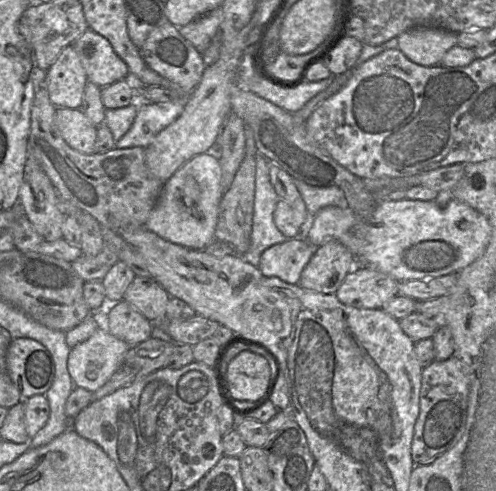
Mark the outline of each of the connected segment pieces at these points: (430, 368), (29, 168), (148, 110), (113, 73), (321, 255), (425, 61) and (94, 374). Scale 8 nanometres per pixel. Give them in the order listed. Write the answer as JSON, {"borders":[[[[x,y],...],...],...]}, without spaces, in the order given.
{"borders":[[[[458,358],[433,361],[422,370],[419,415],[414,425],[411,457],[414,465],[428,465],[452,448],[462,437],[466,421],[470,383]]],[[[27,140],[27,158],[24,165],[23,180],[19,188],[18,203],[22,206],[24,213],[26,214],[27,218],[33,225],[35,231],[43,239],[52,242],[63,238],[62,224],[64,222],[65,215],[62,214],[56,207],[56,190],[52,185],[49,177],[43,171],[35,157],[28,151],[28,140]]],[[[140,102],[132,126],[115,142],[115,148],[147,147],[183,110],[184,102]]],[[[88,29],[70,44],[79,56],[87,80],[97,86],[108,86],[129,76],[126,63],[115,53],[110,42]]],[[[330,240],[316,248],[298,284],[319,293],[335,294],[354,268],[355,257],[348,248],[338,241]]],[[[412,28],[397,37],[398,49],[412,62],[431,67],[438,65],[444,54],[457,46],[458,34],[438,28]]],[[[100,326],[90,337],[70,348],[67,369],[75,387],[91,392],[114,374],[129,345]]]]}

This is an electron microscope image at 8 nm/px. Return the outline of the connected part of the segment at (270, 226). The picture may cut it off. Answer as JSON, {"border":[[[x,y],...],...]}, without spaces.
{"border":[[[259,152],[256,155],[254,212],[249,249],[238,255],[258,267],[260,257],[267,248],[288,240],[274,222],[274,210],[279,197],[270,182],[269,161]]]}

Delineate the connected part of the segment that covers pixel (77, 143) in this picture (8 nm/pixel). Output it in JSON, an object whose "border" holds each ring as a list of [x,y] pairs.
{"border":[[[56,108],[55,123],[62,138],[71,148],[85,154],[95,153],[97,126],[80,108]]]}

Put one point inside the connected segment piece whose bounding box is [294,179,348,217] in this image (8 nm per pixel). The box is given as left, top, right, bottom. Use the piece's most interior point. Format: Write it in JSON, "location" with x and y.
{"location":[315,198]}

